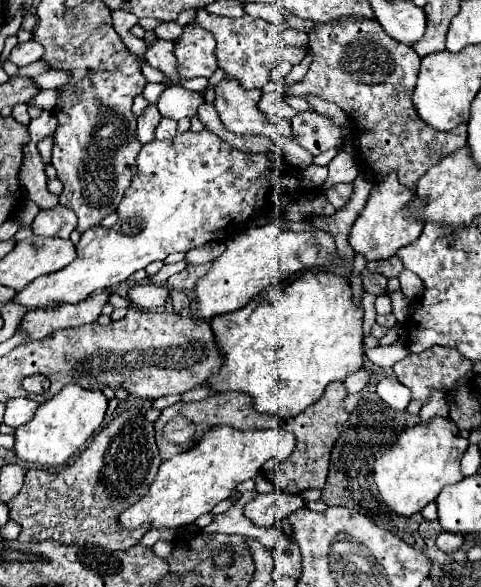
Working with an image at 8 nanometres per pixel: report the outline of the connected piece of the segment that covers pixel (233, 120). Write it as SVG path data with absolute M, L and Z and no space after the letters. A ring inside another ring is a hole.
M223 78L215 86L215 110L229 132L235 134L263 134L275 138L277 126L257 110L261 90L247 90L233 78Z

